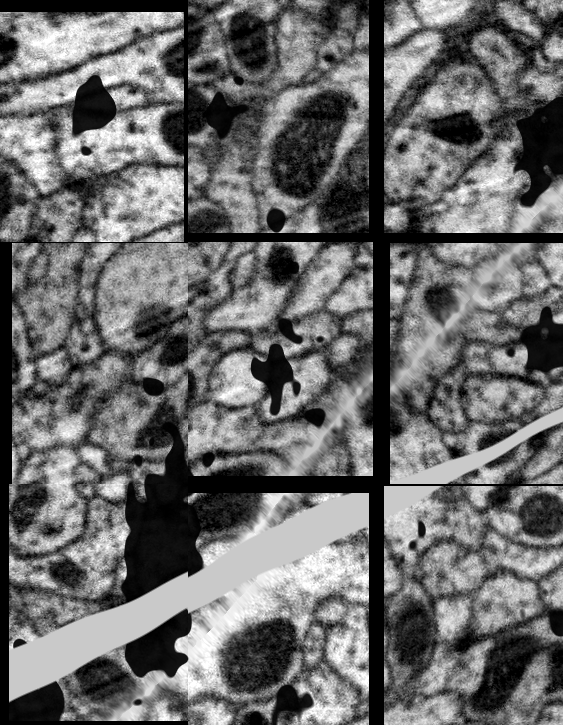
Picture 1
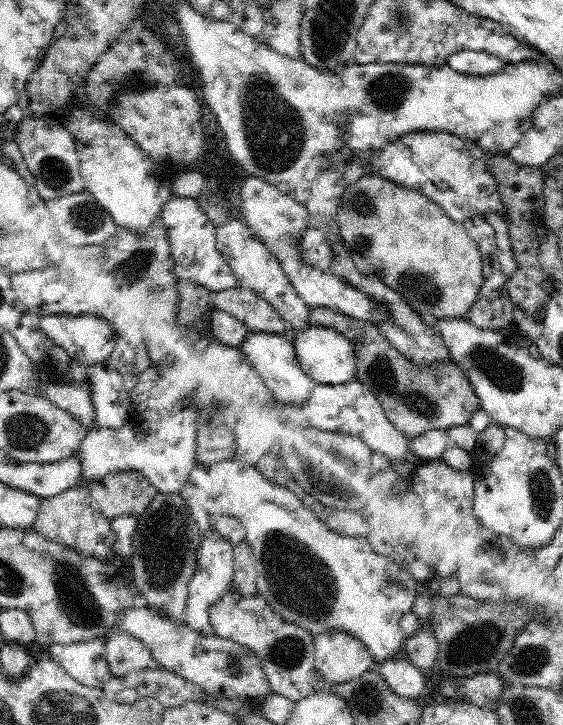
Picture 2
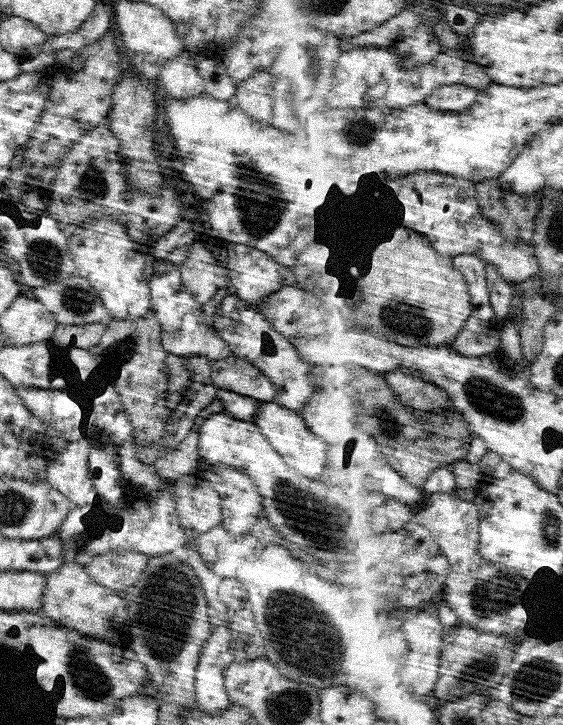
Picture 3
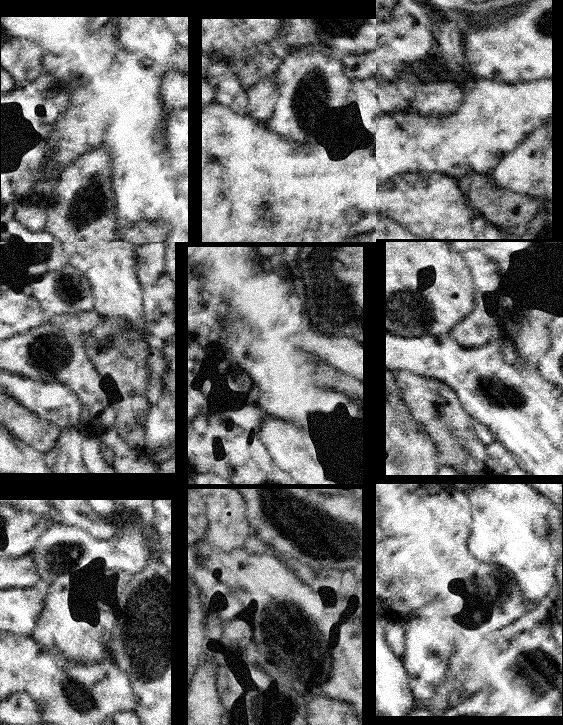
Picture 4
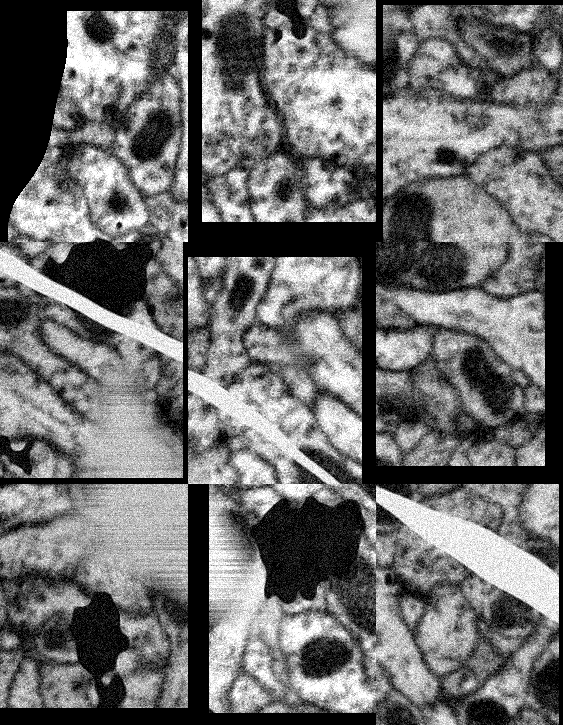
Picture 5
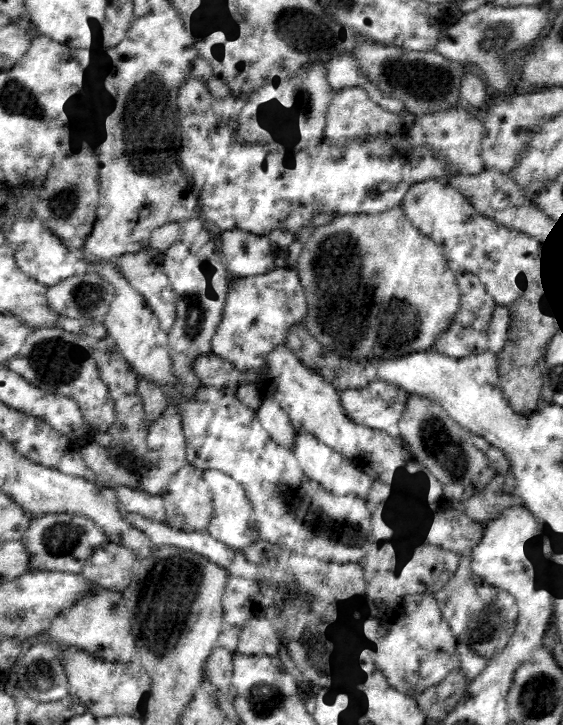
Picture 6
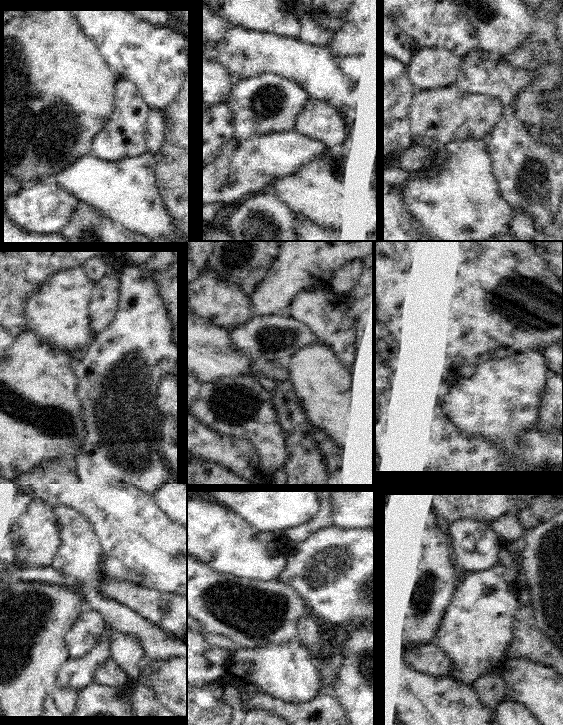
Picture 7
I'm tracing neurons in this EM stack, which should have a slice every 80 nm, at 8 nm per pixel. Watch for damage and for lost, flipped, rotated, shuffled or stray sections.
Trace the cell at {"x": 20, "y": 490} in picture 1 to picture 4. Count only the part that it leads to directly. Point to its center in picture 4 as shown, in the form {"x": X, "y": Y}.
{"x": 513, "y": 526}

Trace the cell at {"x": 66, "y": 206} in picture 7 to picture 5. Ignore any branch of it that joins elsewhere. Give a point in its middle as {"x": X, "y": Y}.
{"x": 409, "y": 349}

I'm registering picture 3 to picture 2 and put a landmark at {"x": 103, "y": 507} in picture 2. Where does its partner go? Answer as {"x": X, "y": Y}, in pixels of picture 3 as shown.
{"x": 100, "y": 576}

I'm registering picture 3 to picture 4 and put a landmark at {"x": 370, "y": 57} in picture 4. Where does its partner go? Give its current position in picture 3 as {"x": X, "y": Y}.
{"x": 359, "y": 37}

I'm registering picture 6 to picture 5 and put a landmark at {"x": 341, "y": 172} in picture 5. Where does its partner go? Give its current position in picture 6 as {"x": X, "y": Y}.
{"x": 261, "y": 244}

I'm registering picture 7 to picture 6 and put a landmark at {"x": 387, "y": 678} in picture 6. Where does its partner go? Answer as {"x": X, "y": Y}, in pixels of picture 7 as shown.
{"x": 441, "y": 230}

